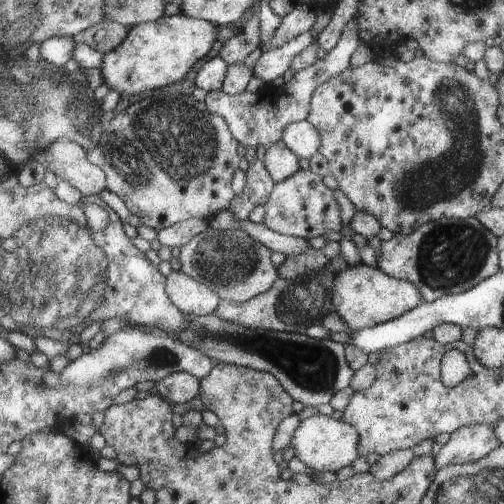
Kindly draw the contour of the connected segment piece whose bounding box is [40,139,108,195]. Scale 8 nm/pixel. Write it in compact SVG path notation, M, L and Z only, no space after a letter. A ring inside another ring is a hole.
M60 139L44 150L41 161L59 179L69 180L86 195L99 195L107 189L107 172L90 162L89 151L72 140Z

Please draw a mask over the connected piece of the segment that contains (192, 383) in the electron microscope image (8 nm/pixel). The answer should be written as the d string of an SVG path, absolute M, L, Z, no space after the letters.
M178 371L156 381L153 391L168 399L173 405L184 404L199 396L201 385L201 379L192 376L189 372Z

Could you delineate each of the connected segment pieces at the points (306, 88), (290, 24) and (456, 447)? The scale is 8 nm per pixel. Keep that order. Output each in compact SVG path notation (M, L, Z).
M354 16L340 35L338 44L329 50L323 58L317 58L314 64L298 71L291 80L277 87L273 83L265 84L258 92L241 92L240 94L226 94L221 88L206 94L204 102L212 114L223 116L230 124L233 135L244 146L268 148L282 139L282 130L294 122L307 120L310 112L310 101L314 90L330 80L332 76L340 74L350 65L350 58L361 44L358 26L358 16Z
M296 4L292 12L282 18L280 26L274 32L274 36L261 44L262 52L268 52L272 48L280 48L282 44L294 40L296 36L312 29L316 19L314 8L308 4Z
M493 425L461 426L450 434L446 444L440 446L435 457L437 470L446 465L476 462L476 460L486 457L492 450L498 449L501 444Z

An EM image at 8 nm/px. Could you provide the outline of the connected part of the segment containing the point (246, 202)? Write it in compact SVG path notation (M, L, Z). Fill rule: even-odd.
M252 160L248 165L246 186L230 205L230 212L240 220L246 220L257 205L265 206L275 185L262 160Z

